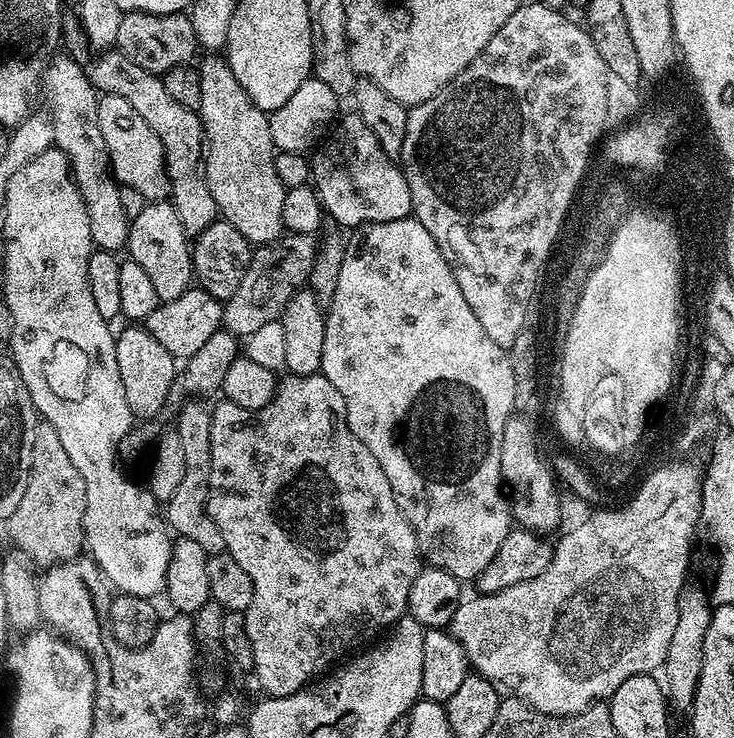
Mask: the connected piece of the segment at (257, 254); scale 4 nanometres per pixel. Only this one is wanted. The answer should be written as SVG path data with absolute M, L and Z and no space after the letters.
M297 232L281 235L271 244L259 245L253 251L252 260L242 278L242 286L238 286L230 299L223 301L223 331L232 332L237 338L247 338L261 326L279 320L286 310L286 302L290 302L292 295L307 285L317 251L318 240L315 235L303 236Z

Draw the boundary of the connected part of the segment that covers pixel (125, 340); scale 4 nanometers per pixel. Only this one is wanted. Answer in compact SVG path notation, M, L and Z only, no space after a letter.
M124 326L116 336L118 374L122 374L122 386L126 389L126 402L133 417L154 416L168 400L168 394L178 378L178 361L175 356L143 326Z

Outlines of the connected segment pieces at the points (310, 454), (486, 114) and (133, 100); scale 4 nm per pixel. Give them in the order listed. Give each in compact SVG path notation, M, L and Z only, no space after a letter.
M288 374L285 377L285 380L283 377L277 383L276 393L271 402L258 410L246 410L242 406L234 406L234 402L225 399L221 399L220 404L213 403L210 408L212 469L208 491L208 513L210 518L214 518L214 526L218 526L218 531L222 534L224 551L231 554L234 562L238 562L238 566L242 566L246 574L250 574L250 582L254 586L254 598L248 611L244 613L244 621L252 651L250 672L251 675L256 675L256 684L264 691L261 693L265 697L294 694L309 682L315 681L325 670L331 669L341 658L367 645L369 643L367 640L371 636L379 637L385 630L391 629L397 620L401 620L406 615L410 586L414 584L414 578L418 578L422 567L418 538L404 515L398 510L398 502L394 502L394 490L390 490L390 482L387 481L386 474L382 474L382 466L378 466L374 454L370 454L370 450L366 450L366 446L358 442L354 430L350 430L346 422L346 402L342 402L342 394L338 394L338 390L330 386L330 382L323 374L314 376Z
M530 2L514 10L514 14L506 18L502 30L498 30L498 34L494 34L494 38L486 42L482 54L478 54L478 58L474 58L474 62L470 62L470 66L466 66L466 70L462 70L458 78L454 78L442 91L434 94L434 98L408 108L406 142L402 144L402 154L398 157L398 163L406 178L406 186L410 186L412 216L422 222L426 230L430 230L430 238L440 244L442 254L448 259L448 264L456 275L458 286L462 286L462 295L465 296L466 302L470 302L470 310L474 310L482 330L486 330L489 338L498 342L498 346L505 350L508 350L517 338L532 299L537 294L545 265L557 246L569 209L585 179L581 173L585 157L588 156L589 148L594 147L596 135L604 123L606 62L602 62L602 54L598 54L598 46L594 46L587 27L580 25L579 28L574 21L567 20L564 14L561 9L551 8L543 2Z
M108 50L98 56L92 68L87 69L93 88L100 94L126 98L126 102L130 102L130 106L134 106L134 110L146 118L150 130L158 134L170 181L170 202L178 210L178 218L182 218L182 226L189 237L199 236L206 226L218 219L216 203L204 177L204 127L199 111L182 106L182 102L174 102L163 79L150 70L142 70L138 62L130 62L124 52Z

